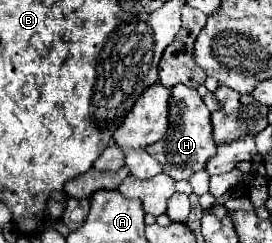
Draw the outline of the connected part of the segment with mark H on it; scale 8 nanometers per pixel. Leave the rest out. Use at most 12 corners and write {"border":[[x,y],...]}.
{"border":[[171,87],[169,131],[147,151],[175,181],[217,153],[201,95]]}

